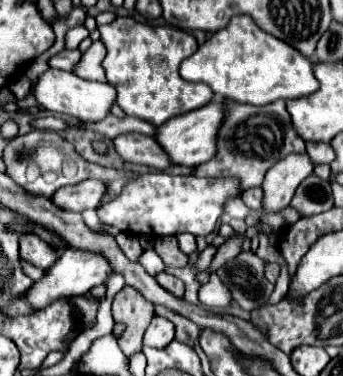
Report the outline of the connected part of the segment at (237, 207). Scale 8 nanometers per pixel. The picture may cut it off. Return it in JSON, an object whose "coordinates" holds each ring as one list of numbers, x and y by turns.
{"coordinates":[[231,198,231,200,227,200,225,204,223,204,223,210,229,214,229,216,233,216,233,218,245,218,247,214,253,214,253,216,261,216,263,212,255,212,255,210,249,210,239,198]]}

